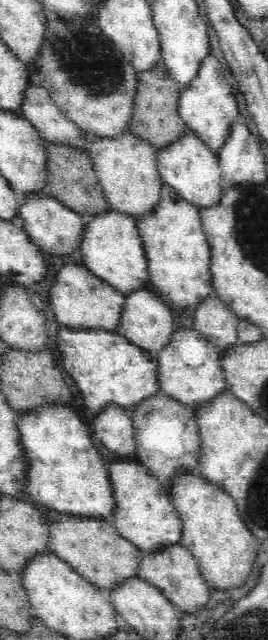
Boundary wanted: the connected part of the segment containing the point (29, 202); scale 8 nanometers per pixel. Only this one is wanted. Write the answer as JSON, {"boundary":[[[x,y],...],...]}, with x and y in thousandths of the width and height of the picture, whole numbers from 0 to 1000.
{"boundary":[[[112,298],[75,303],[60,341],[67,350],[86,355],[90,364],[104,367],[104,373],[157,395],[239,400],[269,397],[299,388],[306,366],[313,366],[313,339],[235,320],[175,298]]]}

